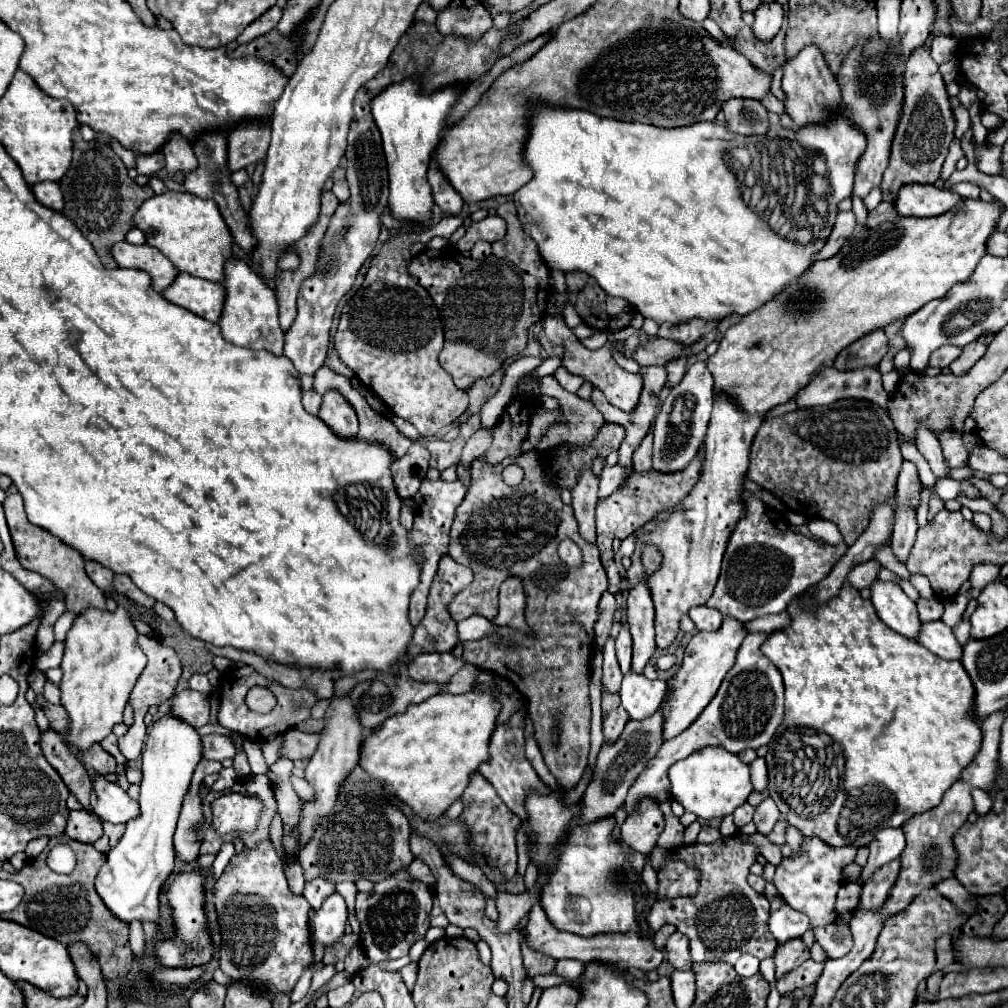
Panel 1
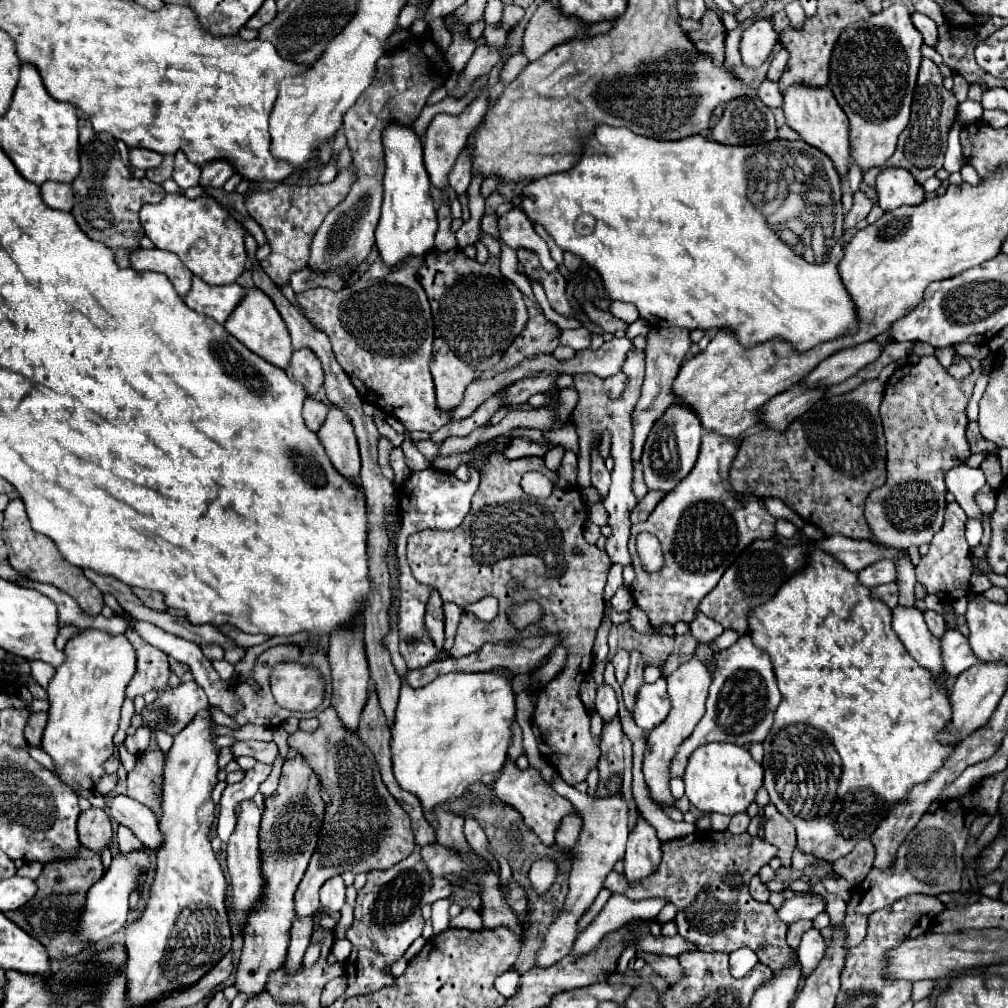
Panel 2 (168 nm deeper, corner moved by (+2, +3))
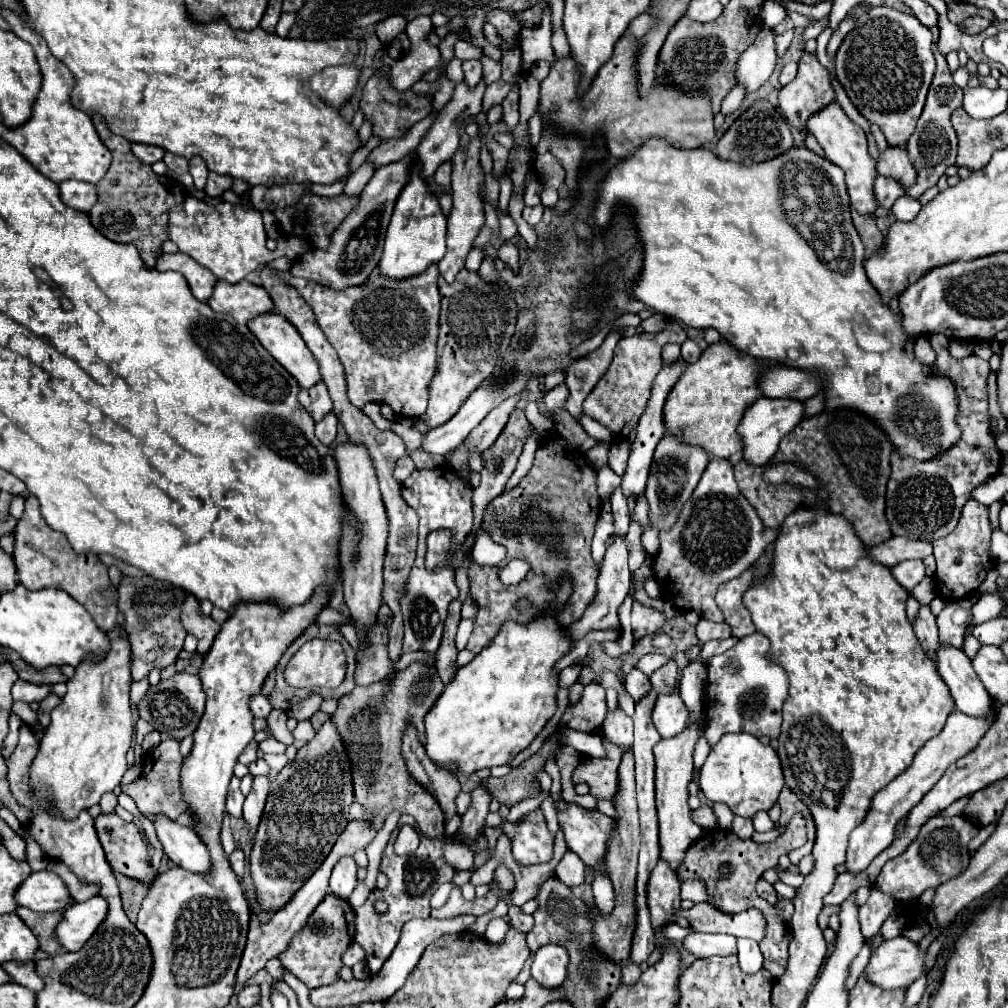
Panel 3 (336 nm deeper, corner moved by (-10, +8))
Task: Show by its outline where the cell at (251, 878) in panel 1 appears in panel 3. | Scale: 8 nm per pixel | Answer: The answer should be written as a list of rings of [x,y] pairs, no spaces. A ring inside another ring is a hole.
[[[255,776],[253,788],[247,794],[245,806],[243,806],[243,818],[245,818],[245,824],[247,824],[251,840],[255,838],[255,830],[257,830],[259,820],[263,816],[267,794],[269,794],[269,780],[267,780],[267,776]]]

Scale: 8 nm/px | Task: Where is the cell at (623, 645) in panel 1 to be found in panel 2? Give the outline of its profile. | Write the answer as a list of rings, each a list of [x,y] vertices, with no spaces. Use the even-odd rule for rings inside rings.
[[[625,649],[617,651],[617,655],[613,657],[613,665],[615,665],[615,677],[617,677],[617,683],[621,685],[627,677],[627,669],[629,669],[629,653]]]

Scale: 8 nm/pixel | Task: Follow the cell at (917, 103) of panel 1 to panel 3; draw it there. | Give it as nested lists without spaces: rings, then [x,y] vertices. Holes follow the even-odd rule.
[[[935,50],[935,60],[937,60],[937,70],[935,70],[935,76],[933,76],[933,84],[929,88],[929,94],[927,94],[923,114],[917,122],[915,132],[911,134],[911,138],[907,142],[907,152],[909,152],[911,164],[917,170],[917,182],[909,190],[909,194],[915,196],[915,198],[919,198],[927,188],[935,186],[937,180],[945,174],[947,166],[955,164],[955,158],[957,158],[957,134],[951,126],[951,114],[953,114],[955,108],[961,108],[963,90],[959,86],[955,86],[953,76],[951,76],[949,66],[947,66],[947,60],[937,50]]]

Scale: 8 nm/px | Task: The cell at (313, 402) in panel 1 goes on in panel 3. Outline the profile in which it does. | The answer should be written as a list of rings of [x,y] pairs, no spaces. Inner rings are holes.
[[[329,412],[321,422],[317,422],[317,426],[315,426],[315,436],[317,436],[323,444],[329,446],[329,444],[335,440],[335,436],[337,436],[337,426],[339,426],[337,416],[335,416],[333,412]]]

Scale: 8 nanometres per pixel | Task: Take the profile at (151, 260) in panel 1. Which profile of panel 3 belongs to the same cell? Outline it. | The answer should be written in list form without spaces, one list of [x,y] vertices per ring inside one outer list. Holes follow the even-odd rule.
[[[175,252],[175,254],[161,254],[157,258],[157,266],[155,266],[159,272],[167,272],[167,270],[175,270],[179,274],[185,276],[193,296],[201,302],[205,302],[211,292],[213,292],[213,286],[217,282],[217,278],[201,264],[197,264],[191,256],[183,254],[183,252]]]

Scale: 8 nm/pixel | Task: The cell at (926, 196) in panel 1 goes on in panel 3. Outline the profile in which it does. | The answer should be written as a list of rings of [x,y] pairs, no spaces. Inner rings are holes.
[[[887,148],[887,152],[881,154],[877,160],[877,172],[885,178],[899,180],[899,184],[905,190],[911,188],[917,180],[917,172],[915,172],[913,164],[909,162],[907,152],[901,148]]]

